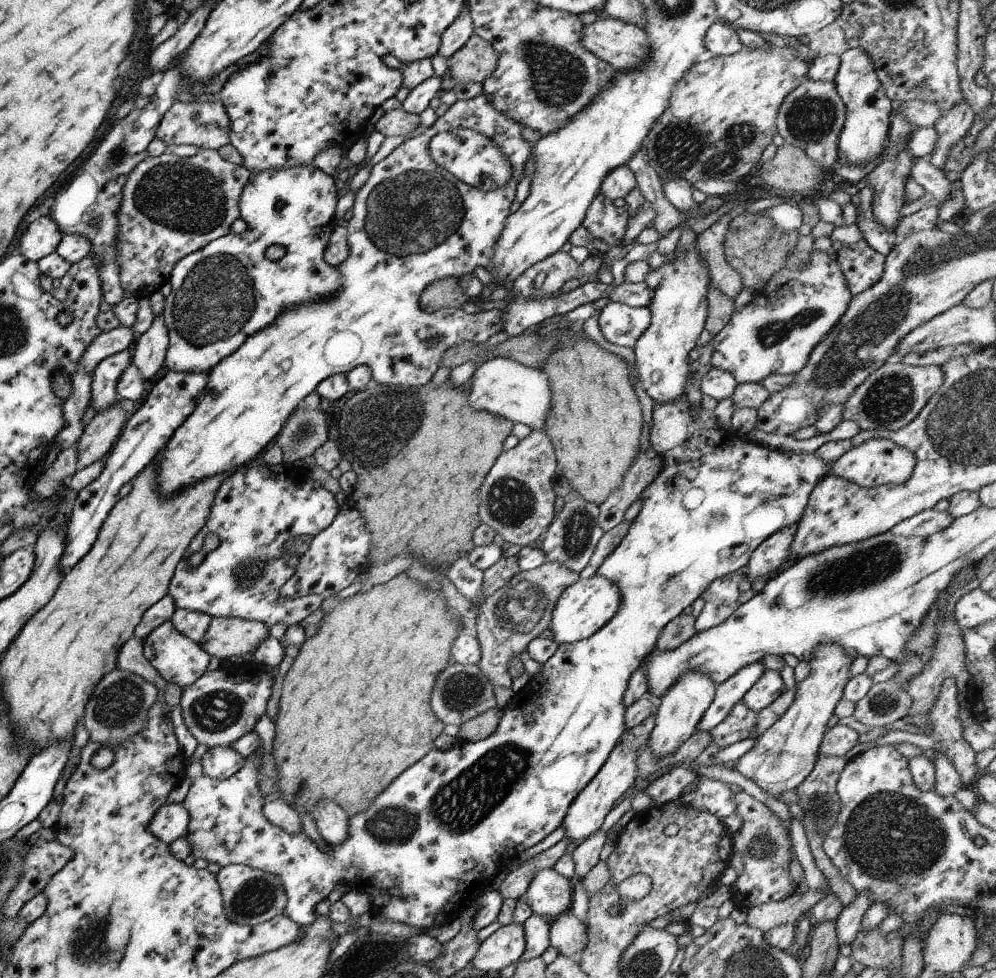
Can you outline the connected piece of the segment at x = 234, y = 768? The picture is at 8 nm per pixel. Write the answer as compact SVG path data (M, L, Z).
M231 746L209 748L200 762L202 773L209 778L224 781L230 779L242 769L246 758L242 757Z

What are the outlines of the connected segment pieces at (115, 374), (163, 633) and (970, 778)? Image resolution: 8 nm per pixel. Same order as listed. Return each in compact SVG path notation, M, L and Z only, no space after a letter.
M125 349L101 361L93 371L91 404L94 409L108 409L118 401L117 385L120 376L132 362L132 356Z
M171 620L159 625L143 640L143 654L166 683L177 684L181 689L191 686L207 671L210 656L196 642L182 635Z
M949 677L943 684L942 684L942 687L941 687L941 690L940 690L940 695L938 696L938 699L937 699L937 702L935 703L935 705L933 706L933 708L931 709L930 711L930 718L931 718L931 723L934 725L934 728L932 729L932 734L912 734L912 733L909 733L909 732L902 732L902 731L891 731L891 732L888 732L886 735L882 736L882 737L879 737L872 745L870 748L867 748L866 749L871 749L871 748L874 748L874 747L878 747L878 746L887 746L887 745L897 745L897 744L900 744L900 743L903 743L903 742L906 742L906 743L909 743L909 744L912 744L912 745L915 745L916 747L918 747L919 749L922 750L922 752L925 752L927 750L930 750L930 749L933 749L937 752L942 752L944 753L947 758L952 762L952 765L955 766L955 768L957 769L957 772L958 772L958 775L961 777L961 782L963 783L963 786L964 788L972 788L973 790L974 789L974 784L976 782L976 780L979 778L979 775L980 775L980 771L978 770L977 768L977 765L976 765L976 753L975 751L970 747L970 744L968 744L968 742L966 742L966 740L964 739L964 736L963 736L963 725L961 724L961 721L959 720L959 712L961 710L961 707L959 706L959 701L957 700L957 695L959 694L959 691L958 691L958 686L957 686L957 680L956 678L954 677Z

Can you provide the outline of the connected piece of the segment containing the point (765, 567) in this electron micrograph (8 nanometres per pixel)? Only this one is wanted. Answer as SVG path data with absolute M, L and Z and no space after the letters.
M791 523L772 534L752 552L746 566L747 578L751 582L758 578L770 579L780 571L782 564L787 562L791 556L791 547L797 529L798 524Z

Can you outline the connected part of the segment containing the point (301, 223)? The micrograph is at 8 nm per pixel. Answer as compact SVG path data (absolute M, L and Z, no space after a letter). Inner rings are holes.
M312 165L294 167L288 169L271 169L252 175L244 188L239 199L239 214L240 219L246 223L246 230L242 234L228 234L224 237L219 237L211 241L207 246L201 250L195 251L185 258L182 258L179 263L175 265L172 270L169 282L171 283L172 291L170 295L165 298L165 306L161 313L165 319L166 327L169 331L169 348L165 359L165 366L170 371L184 372L184 373L209 373L209 371L219 364L225 357L233 354L240 346L256 332L273 324L273 321L285 310L294 309L301 303L309 303L310 301L318 301L322 297L330 297L336 288L341 284L341 275L336 267L328 265L324 259L324 252L328 245L328 240L332 232L336 228L335 211L339 199L337 198L338 187L335 176L327 176L314 168ZM272 245L280 245L286 249L284 257L276 262L266 258L266 250Z

